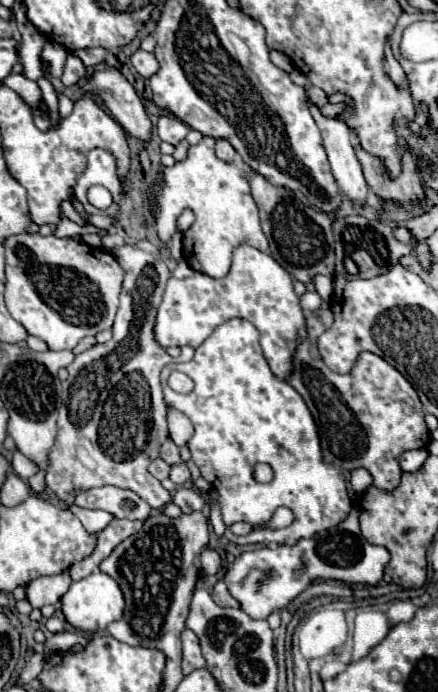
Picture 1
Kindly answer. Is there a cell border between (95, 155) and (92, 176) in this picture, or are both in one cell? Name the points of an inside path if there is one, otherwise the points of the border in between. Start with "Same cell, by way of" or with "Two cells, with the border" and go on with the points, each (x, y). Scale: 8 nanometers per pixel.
Same cell, by way of (95, 165)

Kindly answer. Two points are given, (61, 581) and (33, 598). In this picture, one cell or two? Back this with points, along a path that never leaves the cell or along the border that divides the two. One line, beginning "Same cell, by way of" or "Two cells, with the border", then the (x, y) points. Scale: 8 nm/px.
Same cell, by way of (46, 587)

